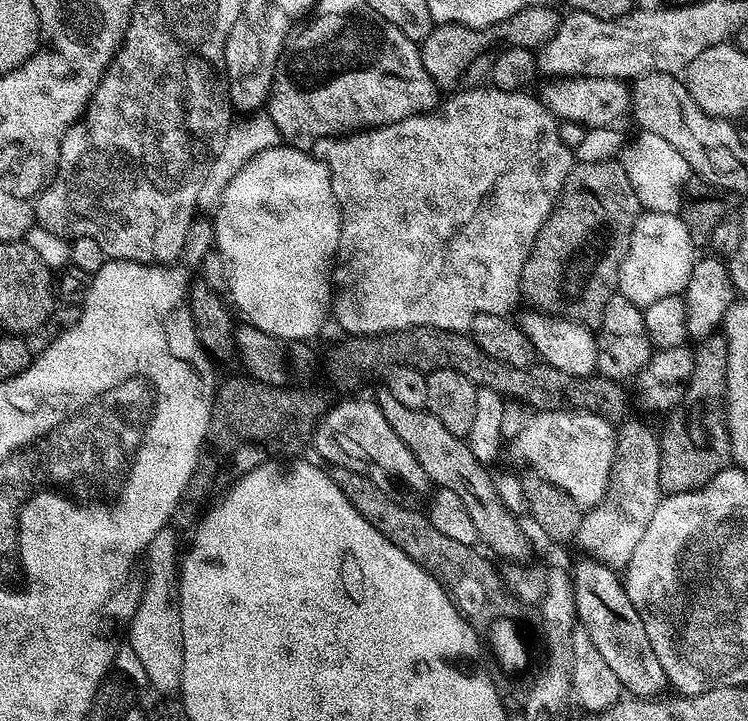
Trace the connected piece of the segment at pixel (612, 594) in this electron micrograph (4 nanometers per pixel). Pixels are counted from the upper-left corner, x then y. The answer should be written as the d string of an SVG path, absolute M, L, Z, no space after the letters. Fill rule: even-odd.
M582 559L571 565L570 573L576 599L576 619L586 634L590 634L590 642L594 642L594 648L602 654L606 666L618 674L618 682L625 693L645 698L667 693L670 685L666 670L662 670L662 662L658 662L658 654L654 654L654 646L650 646L646 626L642 626L642 618L638 610L634 610L634 602L630 602L623 579L612 568L595 559Z

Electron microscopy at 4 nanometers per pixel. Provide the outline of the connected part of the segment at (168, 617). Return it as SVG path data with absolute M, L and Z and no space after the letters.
M165 528L160 532L156 532L151 538L144 551L144 559L146 558L146 578L142 580L142 589L138 598L140 602L134 610L134 614L130 618L128 624L128 638L126 644L136 654L136 658L140 660L142 668L144 668L146 682L155 689L154 692L162 696L170 696L179 691L180 674L181 674L181 650L179 648L179 617L177 609L174 605L174 579L176 576L176 564L178 552L176 556L176 538L170 528Z

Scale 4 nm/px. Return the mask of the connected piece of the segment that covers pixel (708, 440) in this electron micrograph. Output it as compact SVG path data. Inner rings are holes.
M713 334L694 348L694 374L682 403L667 417L664 433L659 433L660 487L665 493L695 492L709 484L732 460L728 425L722 419L726 408L724 383L728 347L723 335Z

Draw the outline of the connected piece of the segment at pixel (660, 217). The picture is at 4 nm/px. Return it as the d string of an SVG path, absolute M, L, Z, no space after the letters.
M645 211L630 234L630 246L620 267L619 295L630 298L641 310L650 302L683 293L692 265L698 259L697 245L686 230L686 222L674 212Z

